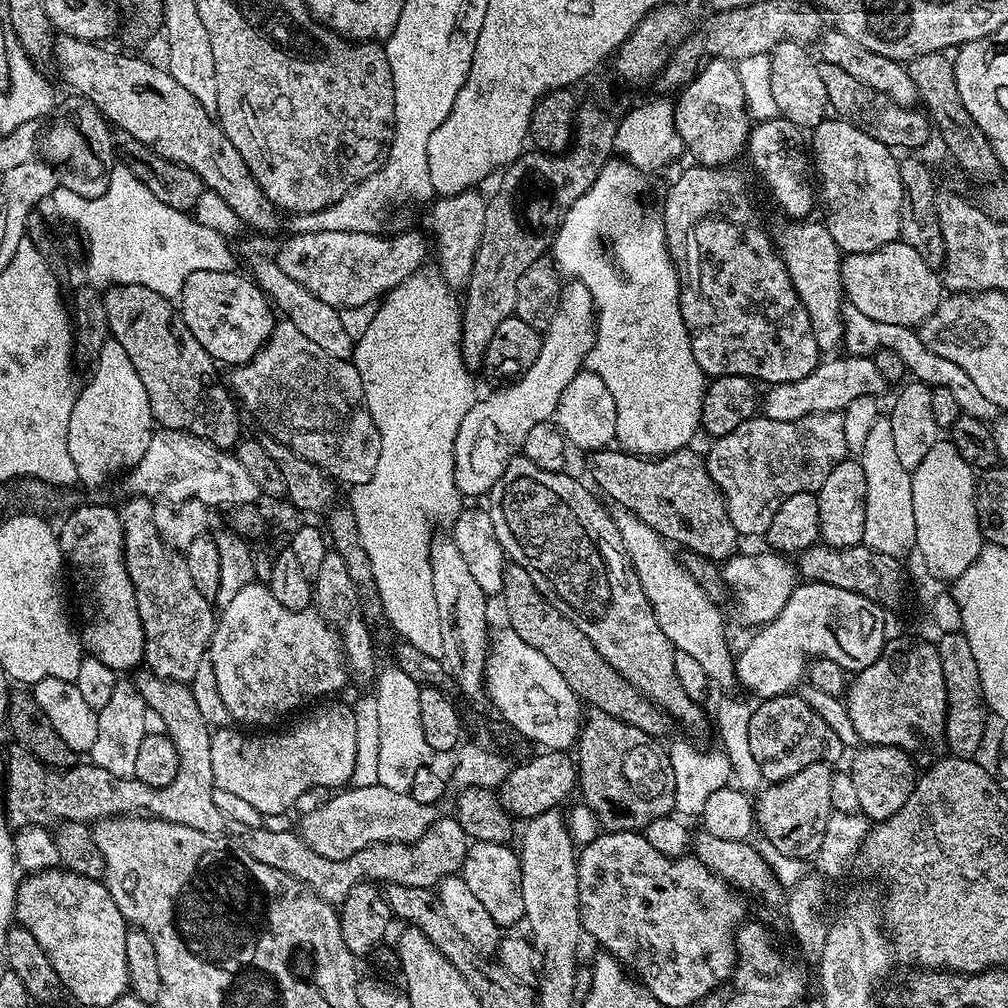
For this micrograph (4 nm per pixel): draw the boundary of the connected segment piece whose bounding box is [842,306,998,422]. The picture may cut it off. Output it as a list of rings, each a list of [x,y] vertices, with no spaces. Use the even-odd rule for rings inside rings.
[[[848,306],[844,310],[842,348],[850,356],[870,357],[875,357],[876,353],[884,348],[894,350],[902,358],[905,369],[911,375],[913,372],[916,375],[913,377],[919,383],[926,384],[931,389],[948,388],[950,394],[954,394],[954,399],[958,401],[961,413],[972,415],[985,422],[997,419],[998,409],[994,406],[994,402],[990,402],[990,398],[986,398],[986,394],[982,394],[982,390],[978,390],[978,386],[974,386],[974,382],[967,376],[966,370],[962,370],[962,366],[957,366],[956,363],[950,362],[950,358],[942,358],[942,354],[934,354],[934,350],[930,350],[930,346],[926,346],[926,342],[922,342],[919,331],[915,327],[898,326],[894,322],[878,322],[874,318],[862,314],[862,310]]]

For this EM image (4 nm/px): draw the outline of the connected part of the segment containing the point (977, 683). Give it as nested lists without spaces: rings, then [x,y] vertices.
[[[963,631],[945,632],[939,639],[935,641],[935,646],[942,662],[942,678],[946,678],[948,699],[944,744],[951,755],[972,758],[977,755],[975,752],[984,740],[984,727],[990,721],[988,705],[982,694],[982,678],[978,678],[978,662],[974,662],[974,653],[970,651],[970,642]]]

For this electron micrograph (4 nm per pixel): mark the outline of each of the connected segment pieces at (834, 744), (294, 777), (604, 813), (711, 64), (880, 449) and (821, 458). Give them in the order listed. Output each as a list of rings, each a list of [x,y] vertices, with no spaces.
[[[799,694],[775,696],[760,700],[751,709],[751,753],[760,763],[765,781],[779,782],[798,774],[811,764],[836,762],[846,752],[843,742],[830,730],[830,726]]]
[[[327,704],[285,732],[264,730],[261,736],[247,736],[247,731],[236,726],[217,727],[210,742],[217,788],[250,802],[265,817],[292,810],[297,799],[311,787],[343,789],[352,774],[356,749],[354,714],[349,705]]]
[[[605,712],[589,713],[574,748],[580,751],[578,788],[584,791],[582,804],[591,810],[597,825],[606,832],[640,832],[655,819],[673,815],[675,780],[669,749],[638,726],[610,718]]]
[[[710,59],[703,65],[691,82],[679,89],[674,100],[676,124],[684,142],[687,155],[693,156],[696,164],[704,164],[708,168],[723,168],[735,165],[739,156],[745,155],[750,131],[750,117],[746,94],[742,90],[742,78],[739,67],[731,60]]]
[[[882,414],[868,428],[864,445],[860,448],[858,459],[862,474],[866,474],[866,530],[864,545],[870,550],[904,558],[916,547],[914,530],[914,498],[912,497],[912,473],[898,458],[894,446],[894,430],[888,416]]]
[[[819,412],[806,418],[798,418],[794,422],[778,422],[763,414],[757,414],[742,422],[742,426],[730,430],[730,434],[715,437],[711,441],[712,449],[706,452],[708,473],[719,486],[730,520],[734,522],[741,537],[763,537],[768,531],[770,521],[774,519],[774,514],[778,514],[778,506],[782,506],[782,502],[786,502],[790,494],[820,491],[822,482],[826,482],[826,477],[830,475],[830,470],[834,470],[834,466],[838,466],[838,462],[842,462],[849,455],[844,418],[838,412]]]

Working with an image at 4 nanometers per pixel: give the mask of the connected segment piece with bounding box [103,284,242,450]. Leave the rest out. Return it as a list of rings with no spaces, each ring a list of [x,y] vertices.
[[[113,284],[103,297],[110,336],[122,344],[134,364],[146,388],[155,423],[161,429],[189,432],[225,450],[235,449],[242,439],[241,409],[233,393],[220,385],[217,361],[190,334],[173,301],[146,286],[133,284]]]

